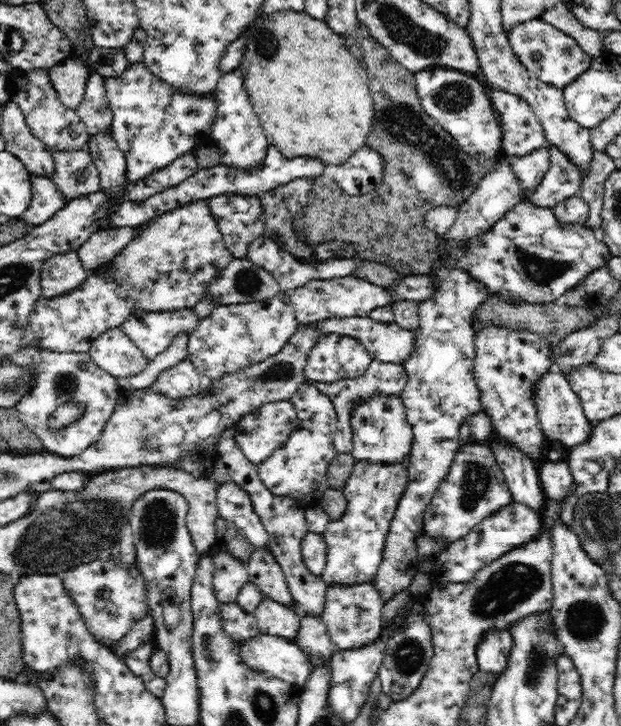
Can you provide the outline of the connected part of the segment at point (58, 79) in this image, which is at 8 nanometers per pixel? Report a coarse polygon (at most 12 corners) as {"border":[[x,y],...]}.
{"border":[[76,56],[48,68],[66,107],[80,106],[91,69]]}

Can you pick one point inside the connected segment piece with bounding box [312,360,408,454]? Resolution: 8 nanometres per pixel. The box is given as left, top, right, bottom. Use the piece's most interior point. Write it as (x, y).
(386, 378)

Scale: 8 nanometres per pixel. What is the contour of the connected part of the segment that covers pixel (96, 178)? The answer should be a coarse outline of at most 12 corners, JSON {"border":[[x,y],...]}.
{"border":[[88,149],[51,154],[67,200],[101,191]]}

